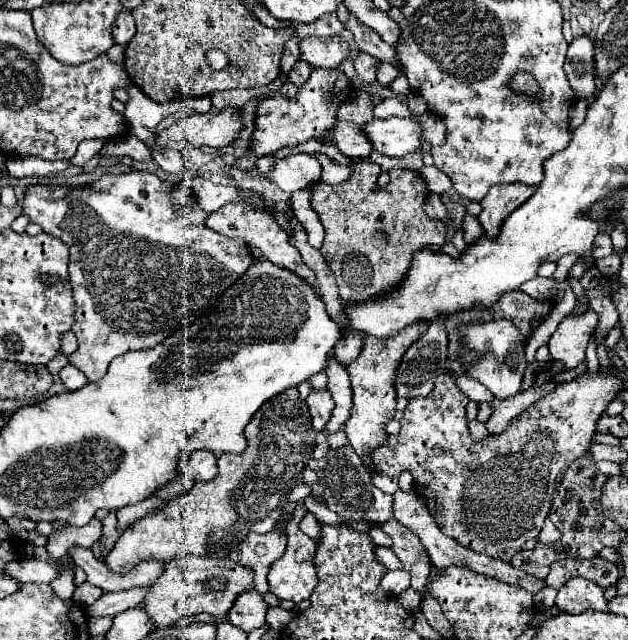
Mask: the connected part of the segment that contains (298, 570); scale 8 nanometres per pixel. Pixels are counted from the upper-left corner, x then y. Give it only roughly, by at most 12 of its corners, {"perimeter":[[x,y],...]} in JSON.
{"perimeter":[[299,503],[287,525],[287,549],[271,565],[269,593],[301,603],[319,583],[317,543],[299,523]]}

